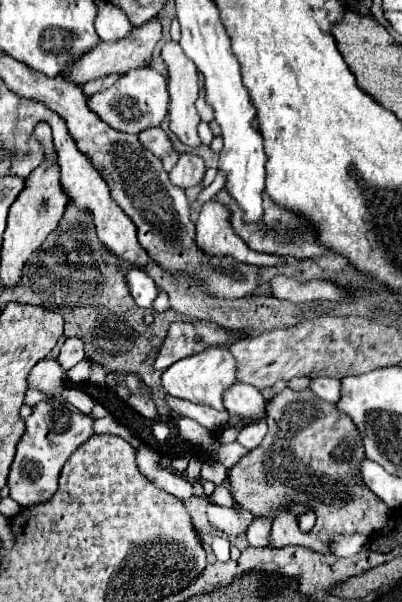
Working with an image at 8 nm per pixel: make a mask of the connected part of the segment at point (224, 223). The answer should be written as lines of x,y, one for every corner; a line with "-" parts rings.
215,199
207,201
199,213
195,225
195,239
197,247
207,257
231,257
239,263
253,263
253,265
279,265
281,259
265,253
251,251
229,227
227,211

